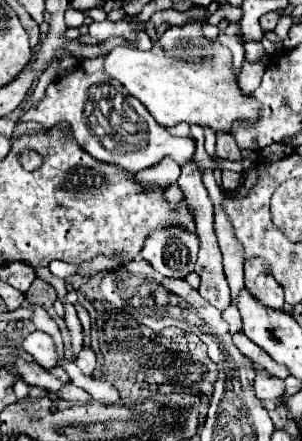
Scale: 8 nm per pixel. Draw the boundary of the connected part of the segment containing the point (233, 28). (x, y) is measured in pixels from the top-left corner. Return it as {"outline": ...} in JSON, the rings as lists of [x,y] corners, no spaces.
{"outline":[[[229,22],[227,30],[221,32],[221,34],[217,36],[217,40],[233,52],[233,74],[239,76],[241,66],[243,66],[243,58],[245,58],[243,42],[241,42],[241,38],[239,38],[239,24],[237,24],[237,22]]]}

